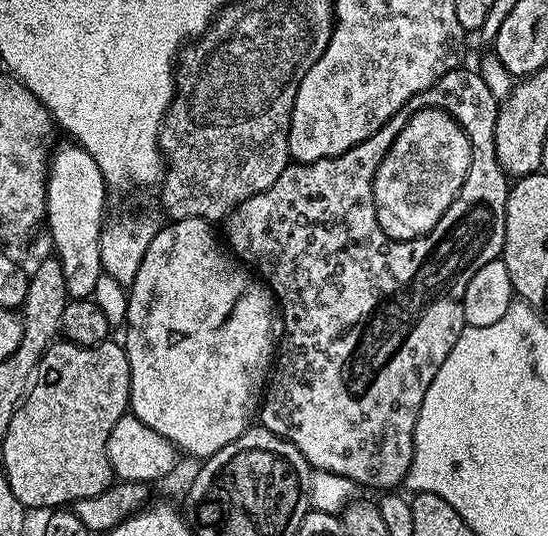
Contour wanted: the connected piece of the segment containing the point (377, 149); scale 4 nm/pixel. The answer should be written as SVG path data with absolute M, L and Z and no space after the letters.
M458 68L455 70L449 70L439 81L435 84L431 84L431 88L427 88L423 92L419 92L415 96L411 96L411 100L407 100L404 110L395 112L395 116L391 116L391 120L387 120L387 124L383 124L383 128L379 128L379 132L375 132L371 136L367 136L367 140L363 140L359 144L355 144L355 148L351 148L347 152L343 152L339 156L334 158L324 158L323 160L315 160L314 162L293 162L292 164L285 167L285 170L279 176L279 180L275 180L275 184L271 184L271 188L267 188L263 192L259 192L255 196L251 196L247 200L243 200L243 204L239 204L233 211L229 213L229 217L224 219L223 227L225 226L225 234L223 230L223 238L227 243L228 249L232 251L234 255L244 265L252 268L259 275L262 282L269 287L273 292L274 298L277 300L278 307L281 312L283 319L283 334L279 349L275 354L275 361L271 367L271 377L267 382L267 389L263 395L263 401L259 407L259 422L260 425L264 426L266 430L275 432L275 436L279 436L283 440L287 440L291 444L295 444L295 448L299 448L299 452L303 452L303 456L308 460L309 465L313 467L314 471L324 472L327 474L336 474L338 479L345 480L350 478L353 482L358 482L361 486L370 486L371 489L377 490L376 492L389 492L394 488L400 487L405 481L407 472L411 468L411 460L413 459L413 433L415 432L415 424L419 420L419 408L423 404L423 396L427 396L427 388L431 388L431 380L435 380L435 372L439 372L439 368L443 368L443 360L447 360L447 352L451 352L451 348L455 348L455 340L459 340L459 336L465 331L465 317L463 316L463 292L467 292L467 284L471 284L471 276L475 276L475 272L479 272L479 268L483 268L483 264L491 264L492 262L498 261L501 257L501 250L505 247L505 209L507 208L507 196L509 195L509 188L511 185L510 179L506 177L504 173L496 172L497 174L477 174L477 172L470 172L466 179L463 180L461 191L458 192L456 200L447 208L446 212L443 213L441 219L435 224L434 228L426 237L417 239L411 239L409 242L396 242L395 239L389 239L383 232L383 228L380 227L379 220L376 218L376 202L373 199L373 181L375 180L376 170L380 166L380 162L385 156L387 156L388 149L391 148L391 144L394 144L395 138L399 136L399 132L403 131L404 125L407 124L410 115L416 113L417 110L421 109L441 109L445 110L446 113L450 114L461 126L463 132L466 133L467 140L470 141L471 146L471 166L473 168L479 168L479 166L485 166L496 163L497 157L495 156L495 120L497 119L497 107L499 100L492 94L491 88L487 88L487 83L483 81L483 76L476 69L464 70L464 68Z

